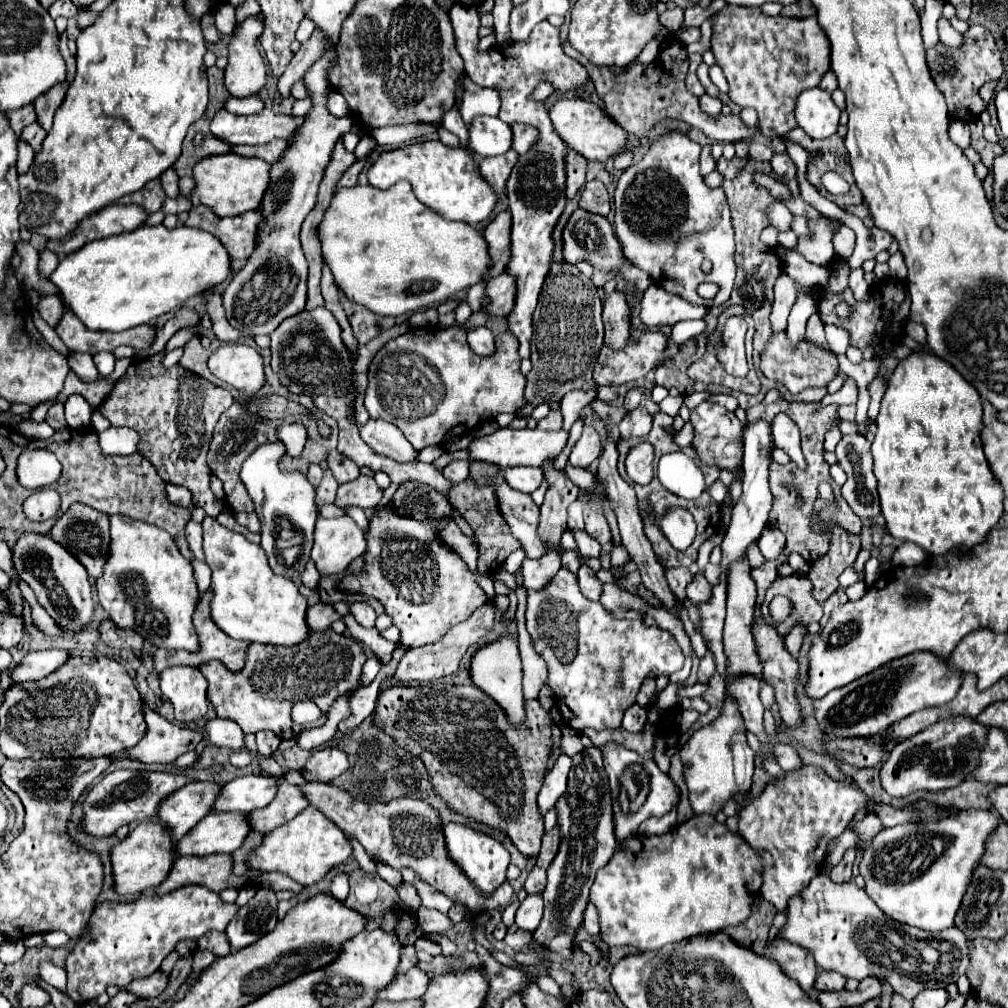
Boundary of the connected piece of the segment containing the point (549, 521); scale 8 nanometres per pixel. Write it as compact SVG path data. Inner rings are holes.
M553 459L545 461L543 471L549 487L541 505L539 535L549 547L555 547L567 529L567 507L577 499L579 487L567 477L565 471L555 469Z

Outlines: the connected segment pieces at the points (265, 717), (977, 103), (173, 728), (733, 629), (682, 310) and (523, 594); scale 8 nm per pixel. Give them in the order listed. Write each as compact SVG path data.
M327 629L323 633L309 633L305 641L291 647L253 643L247 651L247 663L239 673L227 671L219 661L209 661L199 669L209 681L207 697L217 717L235 721L243 733L267 729L281 739L293 739L299 731L295 731L291 721L291 707L297 701L313 701L321 711L327 711L337 695L359 685L365 661L367 655L359 641Z
M969 25L969 29L963 33L963 45L959 49L949 49L941 41L935 47L927 49L927 65L937 89L945 95L949 117L965 123L975 121L987 107L985 101L979 97L979 87L1003 75L1001 55L997 51L995 39L981 25Z
M143 703L141 711L149 727L147 735L133 749L109 755L111 759L135 759L141 763L173 763L179 755L193 751L195 745L203 739L199 731L169 723L147 703Z
M747 559L741 563L733 563L729 569L729 589L727 589L727 619L725 619L725 653L729 657L729 673L741 675L741 673L753 673L761 679L761 665L759 665L759 655L755 651L755 641L751 635L753 627L753 609L755 609L755 583L749 575L751 567Z
M653 283L643 295L641 301L641 321L653 329L657 325L675 325L683 319L701 319L705 315L705 307L687 303L683 297L677 297L661 285Z
M517 586L516 596L518 605L515 618L519 643L521 643L521 659L523 659L523 691L525 691L527 699L537 699L541 687L545 685L547 669L545 669L545 661L533 649L533 643L531 643L531 637L529 637L529 631L525 625L527 589L523 586Z

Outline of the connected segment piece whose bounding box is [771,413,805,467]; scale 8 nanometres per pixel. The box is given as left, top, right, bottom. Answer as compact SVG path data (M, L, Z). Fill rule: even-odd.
M779 413L771 425L773 429L773 441L779 449L787 451L787 455L791 457L791 461L795 461L799 467L805 467L805 459L799 447L799 429L797 425L785 417L783 413Z

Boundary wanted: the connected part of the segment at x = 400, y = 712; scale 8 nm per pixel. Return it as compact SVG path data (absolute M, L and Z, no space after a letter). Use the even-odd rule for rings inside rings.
M437 681L435 683L425 683L425 685L417 685L417 687L403 687L403 685L391 685L391 687L385 687L383 691L379 691L379 697L377 697L377 703L375 703L375 711L371 715L371 725L373 727L379 727L381 731L385 731L401 749L405 749L407 753L415 755L417 759L423 761L429 777L431 777L431 785L433 785L433 793L439 795L447 807L453 811L453 813L459 813L459 815L465 815L469 819L475 819L479 823L485 823L493 829L499 829L499 831L505 831L509 835L509 839L513 841L513 845L521 851L521 855L525 859L529 857L537 857L539 855L539 847L541 847L541 837L545 833L545 825L543 825L543 815L537 811L537 793L543 785L543 779L545 779L545 773L547 773L547 759L551 755L551 717L549 713L541 707L539 701L527 701L527 719L521 727L511 727L507 723L507 717L503 713L503 709L491 699L487 697L481 689L477 689L475 685L439 685Z

